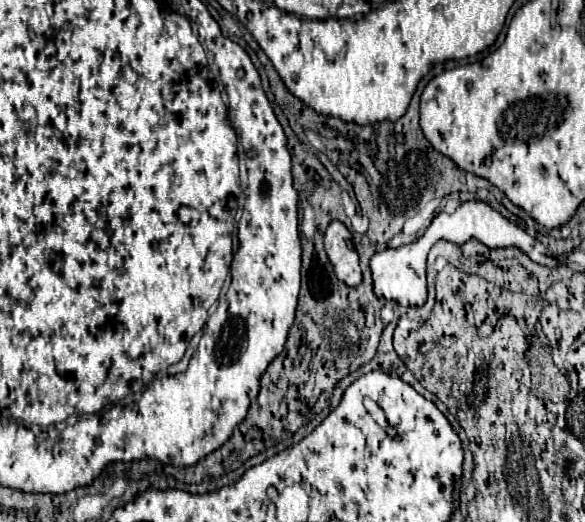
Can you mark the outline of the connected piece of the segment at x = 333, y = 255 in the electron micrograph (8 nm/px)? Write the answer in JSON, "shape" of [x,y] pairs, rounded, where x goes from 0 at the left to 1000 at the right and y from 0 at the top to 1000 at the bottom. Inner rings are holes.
{"shape":[[[568,423],[554,446],[554,473],[561,496],[574,519],[574,531],[595,550],[609,550],[619,538],[612,485],[602,469],[602,450],[581,423]]]}

